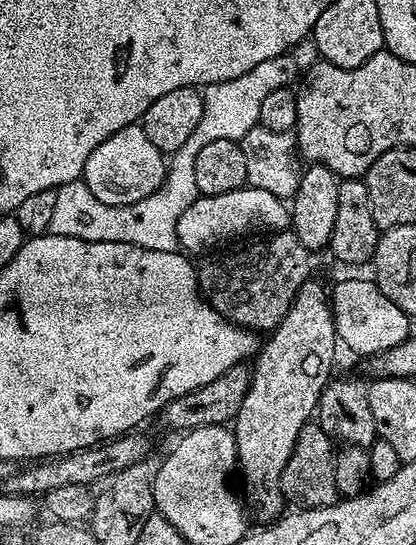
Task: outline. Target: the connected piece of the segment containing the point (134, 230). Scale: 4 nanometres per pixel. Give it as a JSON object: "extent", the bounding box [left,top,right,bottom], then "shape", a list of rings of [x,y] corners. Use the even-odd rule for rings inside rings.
{"extent":[48,53,301,253],"shape":[[[289,53],[270,57],[270,61],[262,61],[262,65],[254,65],[254,69],[242,73],[242,77],[208,84],[202,91],[204,108],[198,121],[198,129],[194,129],[190,141],[186,141],[182,149],[171,152],[160,187],[154,189],[148,197],[135,201],[134,205],[106,205],[98,201],[94,193],[90,193],[83,181],[67,183],[55,190],[57,204],[54,205],[48,231],[62,237],[78,237],[82,241],[114,241],[154,249],[157,253],[175,252],[180,247],[176,232],[179,218],[198,198],[194,185],[194,157],[198,157],[198,149],[202,149],[202,145],[210,145],[210,141],[241,140],[246,133],[258,126],[258,109],[262,109],[264,98],[269,93],[274,93],[274,89],[292,87],[301,75],[299,57],[296,53]]]}

